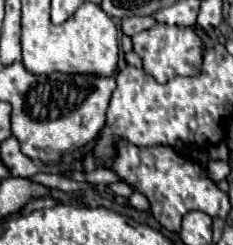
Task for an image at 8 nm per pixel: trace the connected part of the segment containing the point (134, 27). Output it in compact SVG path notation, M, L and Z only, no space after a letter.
M128 17L126 21L122 21L122 33L128 37L134 37L136 33L154 27L156 21L154 17Z

